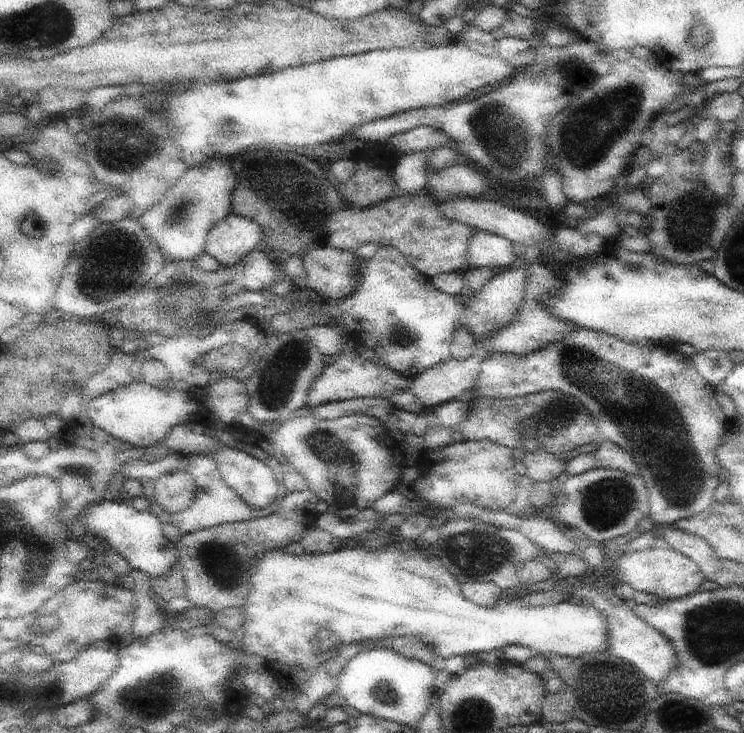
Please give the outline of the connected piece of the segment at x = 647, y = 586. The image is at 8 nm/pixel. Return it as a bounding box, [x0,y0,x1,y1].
[614,544,706,601]

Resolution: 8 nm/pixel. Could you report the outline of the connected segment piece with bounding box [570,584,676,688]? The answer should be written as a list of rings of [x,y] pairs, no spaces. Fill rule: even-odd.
[[[580,584],[572,588],[572,602],[594,605],[601,613],[605,614],[608,623],[608,632],[610,633],[610,643],[607,649],[620,659],[626,659],[632,663],[640,672],[643,672],[648,678],[651,678],[658,686],[666,678],[666,673],[674,665],[676,655],[670,641],[658,632],[652,625],[642,620],[627,605],[627,602],[620,600],[618,596],[610,592],[598,592],[596,588],[584,588]]]

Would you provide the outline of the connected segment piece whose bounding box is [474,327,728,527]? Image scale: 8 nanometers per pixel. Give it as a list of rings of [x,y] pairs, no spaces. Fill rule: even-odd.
[[[578,327],[562,340],[526,356],[490,351],[481,362],[474,394],[491,399],[513,399],[547,390],[564,392],[580,400],[598,422],[601,434],[636,461],[649,492],[648,515],[656,527],[674,525],[679,520],[696,516],[715,501],[716,489],[722,482],[717,450],[725,443],[728,417],[716,400],[714,387],[696,370],[691,357],[662,344],[641,347],[597,330]]]

